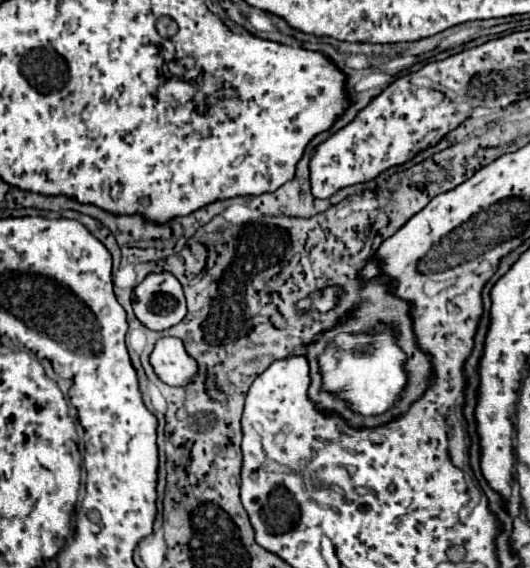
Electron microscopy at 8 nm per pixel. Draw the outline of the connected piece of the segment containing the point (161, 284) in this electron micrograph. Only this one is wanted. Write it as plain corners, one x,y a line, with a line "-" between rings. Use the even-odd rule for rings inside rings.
167,271
149,273
133,289
131,301
135,317
153,331
177,325
187,313
181,283

